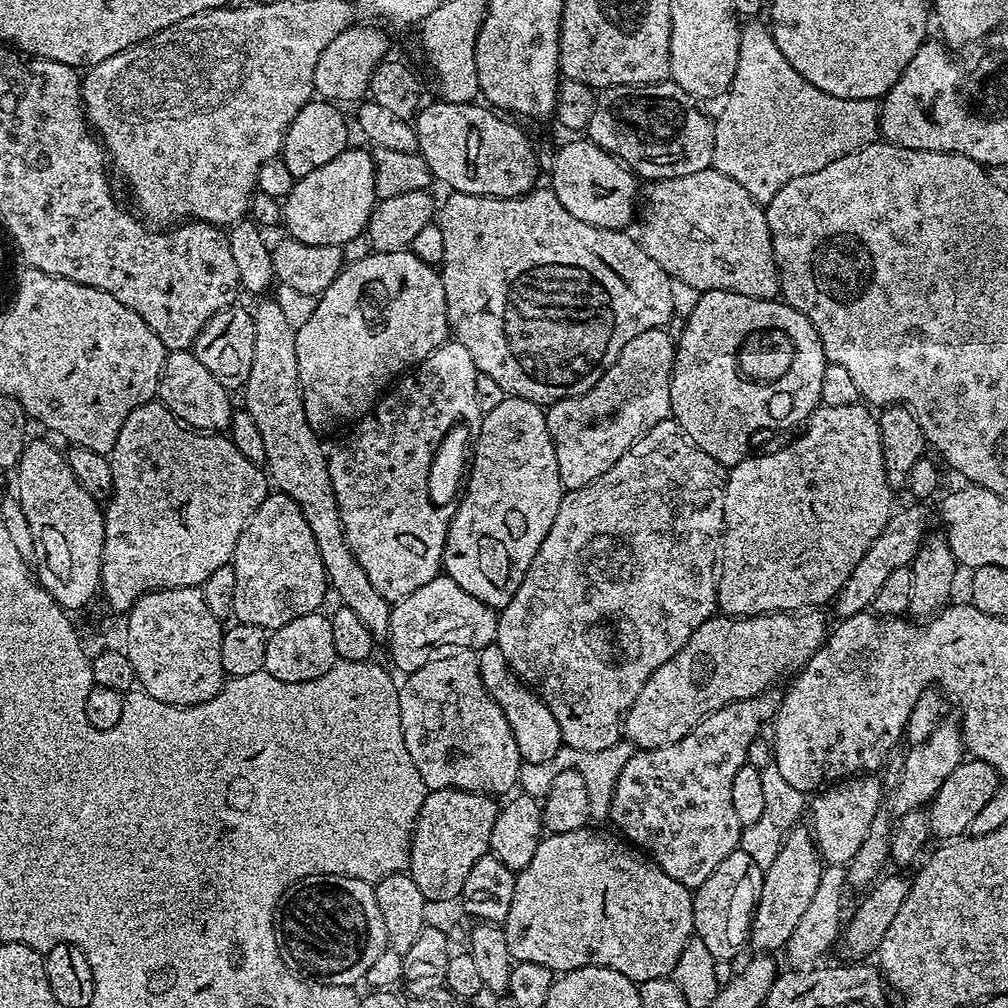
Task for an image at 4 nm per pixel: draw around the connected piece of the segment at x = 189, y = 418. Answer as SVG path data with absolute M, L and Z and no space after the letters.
M195 351L168 352L165 355L164 369L160 375L158 400L159 403L165 404L176 415L176 419L181 424L197 432L223 433L231 425L234 411L234 405L232 405L232 400L228 396L231 396L229 389L224 388L222 382L218 382L218 378L214 378L214 374L210 374L210 370L206 370L206 366L202 366L202 362L198 362Z

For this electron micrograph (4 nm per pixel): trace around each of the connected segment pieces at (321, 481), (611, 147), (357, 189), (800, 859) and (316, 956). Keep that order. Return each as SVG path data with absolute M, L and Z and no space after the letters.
M264 298L257 308L254 308L254 366L250 366L250 378L245 382L242 389L244 395L243 407L254 418L259 432L262 434L262 442L266 446L266 475L274 485L275 491L284 492L302 510L306 518L306 526L314 534L314 542L318 542L318 554L322 554L324 572L328 576L328 582L333 593L340 595L339 603L345 608L354 610L362 621L362 626L370 630L373 641L384 642L388 638L388 627L392 617L390 601L382 598L374 586L370 586L370 578L366 578L366 570L354 558L352 547L348 545L348 539L344 534L344 523L340 518L340 511L334 494L334 486L330 482L328 473L328 458L326 448L320 445L317 429L310 426L304 409L304 395L300 385L298 374L298 350L296 349L296 328L290 326L278 302L274 298Z
M671 82L606 88L596 97L586 136L599 148L627 164L641 181L673 180L686 174L698 174L698 170L712 167L714 154L714 124L699 107L703 108L693 96L682 90L682 86Z
M367 147L348 148L345 152L337 151L324 166L310 171L297 179L288 196L283 197L283 227L288 227L287 235L298 242L306 242L310 246L343 246L350 238L361 235L367 229L372 209L376 207L376 187L374 186L374 162L372 152Z
M796 826L785 837L778 850L777 857L770 866L764 869L764 881L762 882L762 890L760 897L756 903L756 914L752 917L752 930L750 933L750 944L757 953L774 954L779 948L783 949L791 934L799 926L802 914L809 907L809 903L813 901L814 892L818 888L818 882L822 869L822 857L820 849L816 846L816 841L809 829L803 826Z
M308 876L290 885L280 897L276 909L276 934L280 951L301 973L343 988L356 986L352 985L356 983L359 985L366 970L370 970L370 966L378 959L378 954L388 947L386 925L382 923L382 910L378 910L375 887L367 880L349 876Z

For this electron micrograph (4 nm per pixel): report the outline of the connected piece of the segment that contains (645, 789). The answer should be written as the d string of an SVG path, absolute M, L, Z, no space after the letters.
M776 690L760 692L754 698L742 698L738 702L730 702L726 706L722 706L716 712L711 712L708 716L703 716L698 722L698 726L694 726L694 730L690 730L690 734L686 734L682 738L678 738L678 742L674 742L670 746L658 746L657 748L645 748L643 750L633 751L633 756L625 762L616 772L618 782L614 786L614 798L610 802L610 810L608 815L611 823L616 823L615 831L619 833L623 839L631 842L641 852L647 854L651 860L662 870L666 870L666 874L670 874L670 878L674 878L678 882L682 882L689 890L695 890L702 886L702 882L706 882L706 878L710 878L710 874L714 874L720 863L728 857L731 852L737 851L740 846L740 834L742 825L738 822L738 813L734 810L734 801L731 784L734 782L734 774L738 774L738 770L742 770L742 766L748 763L746 758L746 750L750 750L750 742L754 742L763 732L764 723L771 721L775 717L776 712L780 709L781 693Z

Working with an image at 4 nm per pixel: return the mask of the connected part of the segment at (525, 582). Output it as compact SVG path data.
M671 418L658 422L649 432L639 436L602 474L602 478L595 480L587 488L573 488L565 491L562 502L558 506L558 514L554 514L554 526L542 538L542 546L538 546L538 554L534 554L534 562L530 562L530 570L526 570L526 578L522 578L522 586L510 598L505 608L499 609L496 622L495 644L506 654L506 662L516 671L516 675L536 693L540 699L550 706L550 714L558 718L560 739L565 745L577 750L612 750L619 740L622 740L622 721L624 713L642 694L642 686L662 666L662 662L670 662L682 646L717 611L716 606L716 578L718 575L718 553L720 542L724 535L724 482L726 479L725 465L719 464L706 450L699 448L678 426L678 422Z

